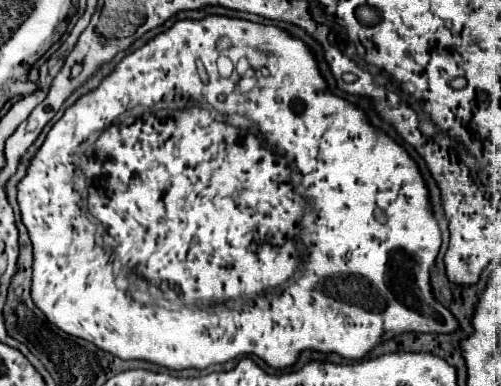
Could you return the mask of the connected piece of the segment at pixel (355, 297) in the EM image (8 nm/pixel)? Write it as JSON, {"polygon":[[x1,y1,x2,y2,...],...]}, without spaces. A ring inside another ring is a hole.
{"polygon":[[207,16,199,22,193,22,193,20,175,22,167,32,155,36,143,48,127,54,119,62,115,72,99,84,97,90,93,90,91,94,85,94,83,98,79,98,73,106,69,106,65,110,65,114,49,130,45,144,39,148,39,152,31,160,27,176,19,182,17,190,19,190,17,198,19,198,21,218,29,230,29,238,33,242,33,254,35,254,33,286,31,286,33,302,51,320,51,324,55,324,63,332,79,336,83,340,89,340,97,348,105,348,105,352,111,352,113,356,119,356,123,360,139,358,139,360,159,364,163,368,183,370,183,368,207,368,211,364,223,364,237,356,253,354,253,356,259,356,261,360,265,360,273,368,287,368,297,360,299,352,303,352,303,350,335,352,343,358,359,360,375,344,379,344,381,340,393,338,395,334,401,334,401,332,451,334,451,332,459,330,455,316,441,304,435,304,433,294,431,294,429,270,435,264,435,258,439,254,441,232,439,232,437,220,431,214,427,188,419,174,417,164,409,158,409,154,405,152,403,146,399,146,397,142,393,142,391,138,381,134,377,128,373,128,359,108,345,102,343,98,329,94,325,80,321,78,321,74,317,70,317,62,315,62,311,50,301,40,291,38,287,32,283,32,275,26,265,26,265,24,245,22,245,20,231,20,231,18,223,18,223,16],[223,36,227,36,231,40,231,46,227,50,217,48,219,38,223,38],[219,56,229,56,233,60,233,64,237,64,241,58,247,58,249,66,251,66,249,78,257,80,255,88,251,88,245,94,235,94,233,84,229,80,221,80,217,76,215,60],[177,98,183,98,183,100,191,98,191,102,197,106,191,106,187,102,187,106,183,110,177,110,171,114,167,110,153,110,159,102,163,102,163,100,173,102],[205,108,211,108,215,112,215,116,237,114,237,116,251,120,253,132,263,134,265,142,269,142,273,148,279,148,279,154,283,154,285,160,289,160,293,164,293,172,285,166,283,158,279,158,275,152,261,146,259,136,255,136,253,132,231,130,231,126,213,120,209,110,205,110],[89,136,99,136,99,138,95,142,93,160,87,160,85,174,89,178,97,180,97,186,93,190,95,194,89,192,86,200,82,201,81,192,76,188,77,167,73,170,73,166,75,166,75,158,79,154,79,144,83,144],[301,198,305,200,305,206,313,208,313,212,317,216,315,230,311,234,305,228,301,228,301,232,297,228,297,220,301,218,301,208,303,208],[375,210,381,210,385,214,385,222,375,220],[99,224,105,226,105,234,103,234,105,244,101,244,103,248,97,244],[303,252,307,252,309,258,307,258,307,262,301,264,301,270,297,272,297,256,301,256,301,260,303,260],[115,258,121,262,121,270,131,272,131,278,133,278,131,288,119,290,115,286,115,264,113,264]]}

